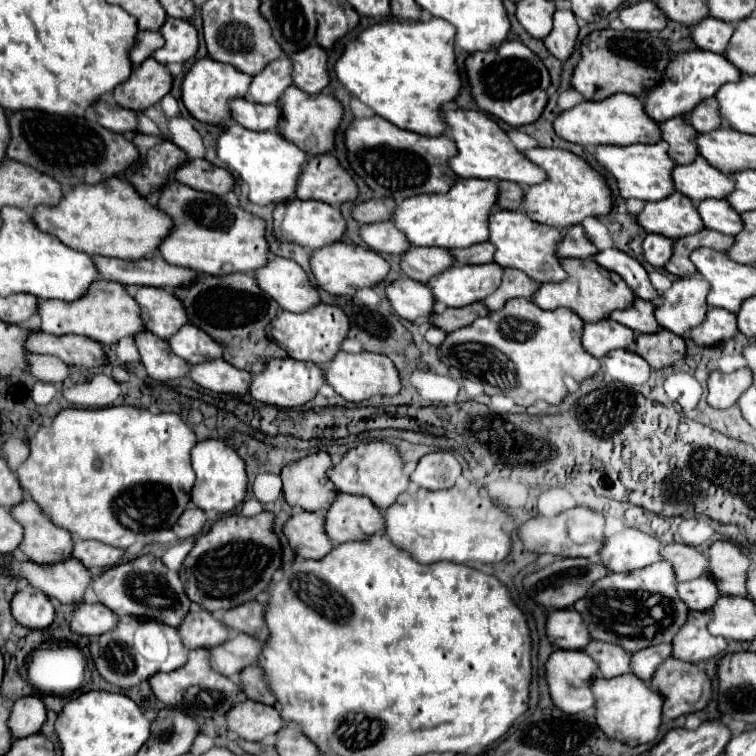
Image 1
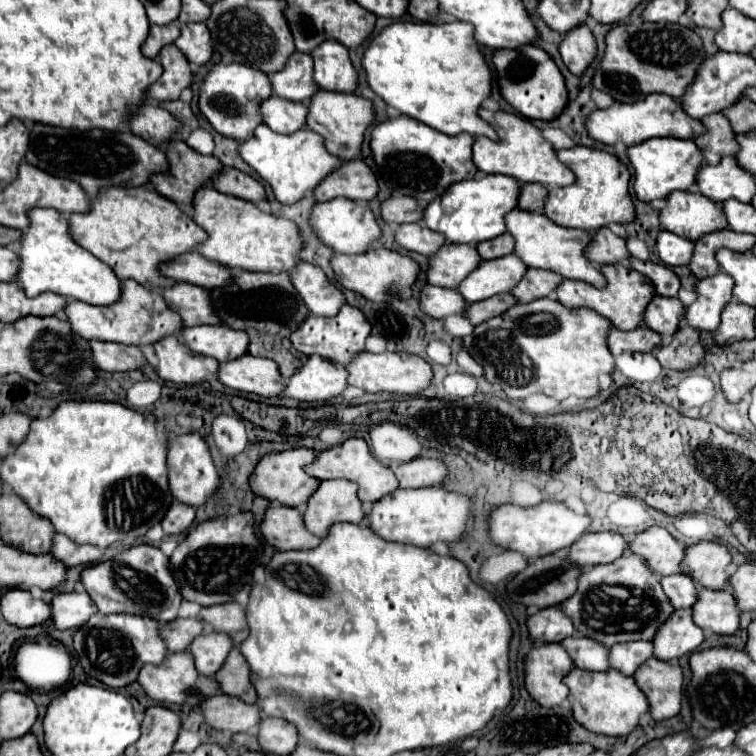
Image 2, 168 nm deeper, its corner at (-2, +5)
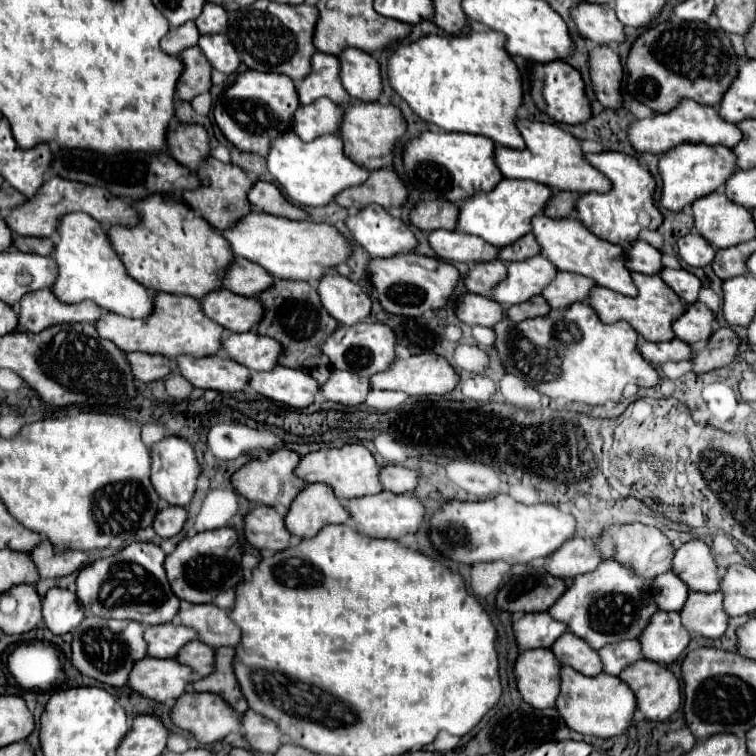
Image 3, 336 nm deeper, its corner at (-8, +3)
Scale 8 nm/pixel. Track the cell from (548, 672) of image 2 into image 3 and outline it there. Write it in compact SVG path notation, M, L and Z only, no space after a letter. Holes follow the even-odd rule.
M551 649L523 651L515 661L515 681L525 703L535 709L555 707L559 695L561 663Z

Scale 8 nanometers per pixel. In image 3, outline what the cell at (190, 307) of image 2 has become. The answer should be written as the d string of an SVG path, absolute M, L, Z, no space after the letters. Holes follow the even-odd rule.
M229 289L213 291L203 297L205 315L229 331L251 331L257 321L261 321L261 305L253 297L241 297Z

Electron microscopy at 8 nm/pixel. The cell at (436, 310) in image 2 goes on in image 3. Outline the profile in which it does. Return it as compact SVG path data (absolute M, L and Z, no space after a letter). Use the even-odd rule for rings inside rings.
M465 293L463 299L459 301L457 317L467 323L467 325L481 325L481 327L493 327L497 321L505 319L505 307L497 305L497 301L475 295L475 293Z

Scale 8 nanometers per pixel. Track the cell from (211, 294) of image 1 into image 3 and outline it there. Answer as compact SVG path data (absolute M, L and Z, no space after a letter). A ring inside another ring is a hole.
M275 279L273 287L259 295L259 301L265 307L265 315L255 331L259 335L273 337L283 345L283 355L279 363L291 369L301 369L303 373L315 377L319 383L325 383L333 369L329 367L329 359L323 359L317 345L321 345L321 341L325 341L325 337L329 337L329 333L333 333L339 323L327 313L325 307L321 307L319 293L307 281Z

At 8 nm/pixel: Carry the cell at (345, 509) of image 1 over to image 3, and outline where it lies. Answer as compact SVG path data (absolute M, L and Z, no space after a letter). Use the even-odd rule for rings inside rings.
M307 483L285 515L289 533L299 539L313 537L331 523L349 523L349 513L323 483Z

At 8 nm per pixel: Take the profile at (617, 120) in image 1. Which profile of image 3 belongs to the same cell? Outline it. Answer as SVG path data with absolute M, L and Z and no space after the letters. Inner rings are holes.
M685 99L679 103L679 107L675 107L669 113L661 113L661 115L655 115L653 119L639 119L631 123L629 141L637 151L661 155L661 153L667 153L671 145L679 145L679 143L705 143L705 145L733 147L737 145L737 141L741 141L741 129L737 129L735 123L721 121L721 117L717 117L715 107Z

